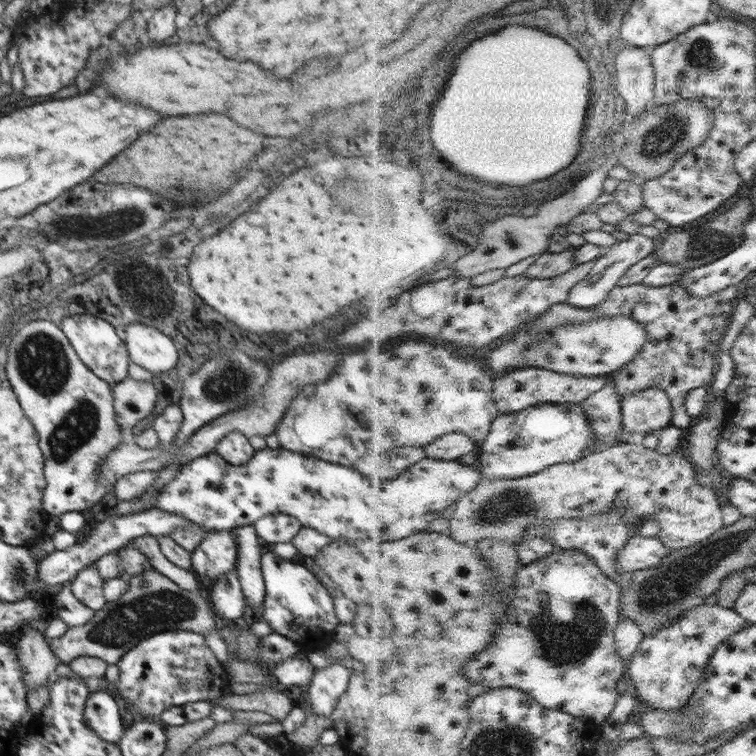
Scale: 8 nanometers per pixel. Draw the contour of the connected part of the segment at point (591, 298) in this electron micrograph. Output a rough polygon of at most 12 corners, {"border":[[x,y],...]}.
{"border":[[639,233],[612,246],[572,289],[569,302],[599,306],[632,266],[656,250]]}

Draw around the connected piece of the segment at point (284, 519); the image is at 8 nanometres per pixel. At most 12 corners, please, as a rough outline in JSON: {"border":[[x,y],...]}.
{"border":[[283,513],[264,516],[253,526],[273,544],[291,542],[302,528]]}

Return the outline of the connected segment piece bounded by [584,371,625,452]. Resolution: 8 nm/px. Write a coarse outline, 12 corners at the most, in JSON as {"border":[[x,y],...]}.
{"border":[[612,372],[584,403],[594,423],[594,452],[623,442],[623,400]]}

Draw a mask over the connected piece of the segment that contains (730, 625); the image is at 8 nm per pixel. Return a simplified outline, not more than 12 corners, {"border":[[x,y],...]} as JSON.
{"border":[[704,603],[646,635],[629,672],[638,696],[684,709],[712,658],[751,625]]}

